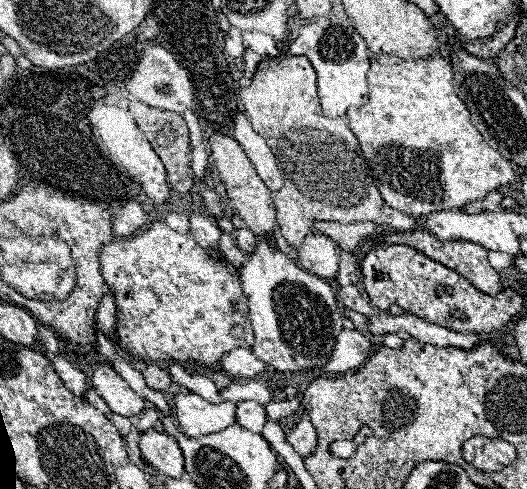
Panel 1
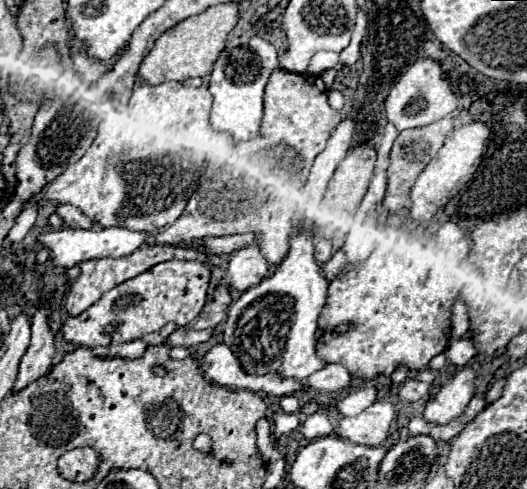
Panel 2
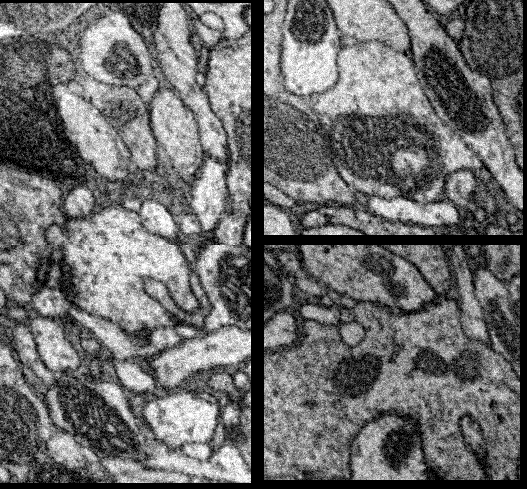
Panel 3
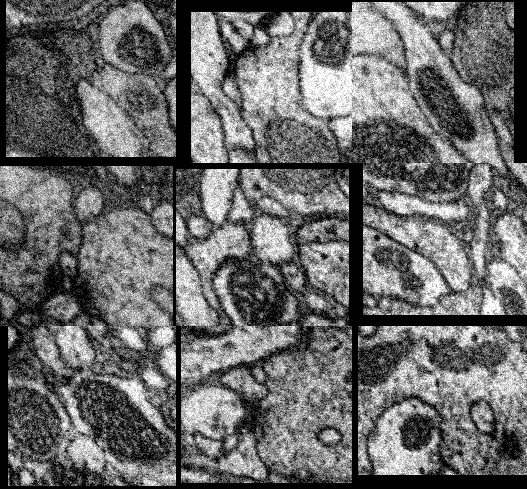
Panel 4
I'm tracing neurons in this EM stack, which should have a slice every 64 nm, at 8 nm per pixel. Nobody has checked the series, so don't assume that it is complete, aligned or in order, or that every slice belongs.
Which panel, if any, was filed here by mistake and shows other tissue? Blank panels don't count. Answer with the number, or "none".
none

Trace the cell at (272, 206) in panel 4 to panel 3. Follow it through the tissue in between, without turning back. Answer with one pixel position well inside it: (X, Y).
(268, 193)

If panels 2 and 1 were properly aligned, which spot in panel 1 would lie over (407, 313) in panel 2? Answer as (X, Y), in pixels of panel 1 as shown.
(160, 300)

